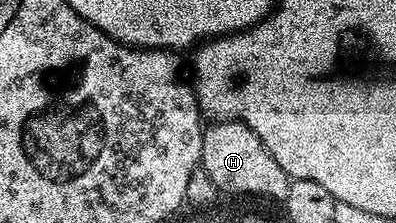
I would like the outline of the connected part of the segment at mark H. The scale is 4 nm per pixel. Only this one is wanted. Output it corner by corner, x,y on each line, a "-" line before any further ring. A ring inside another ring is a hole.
217,121
205,128
200,164
221,194
249,193
258,199
274,195
279,203
288,194
290,179
286,171
274,163
274,155
266,151
262,139
258,139
258,135
241,121

